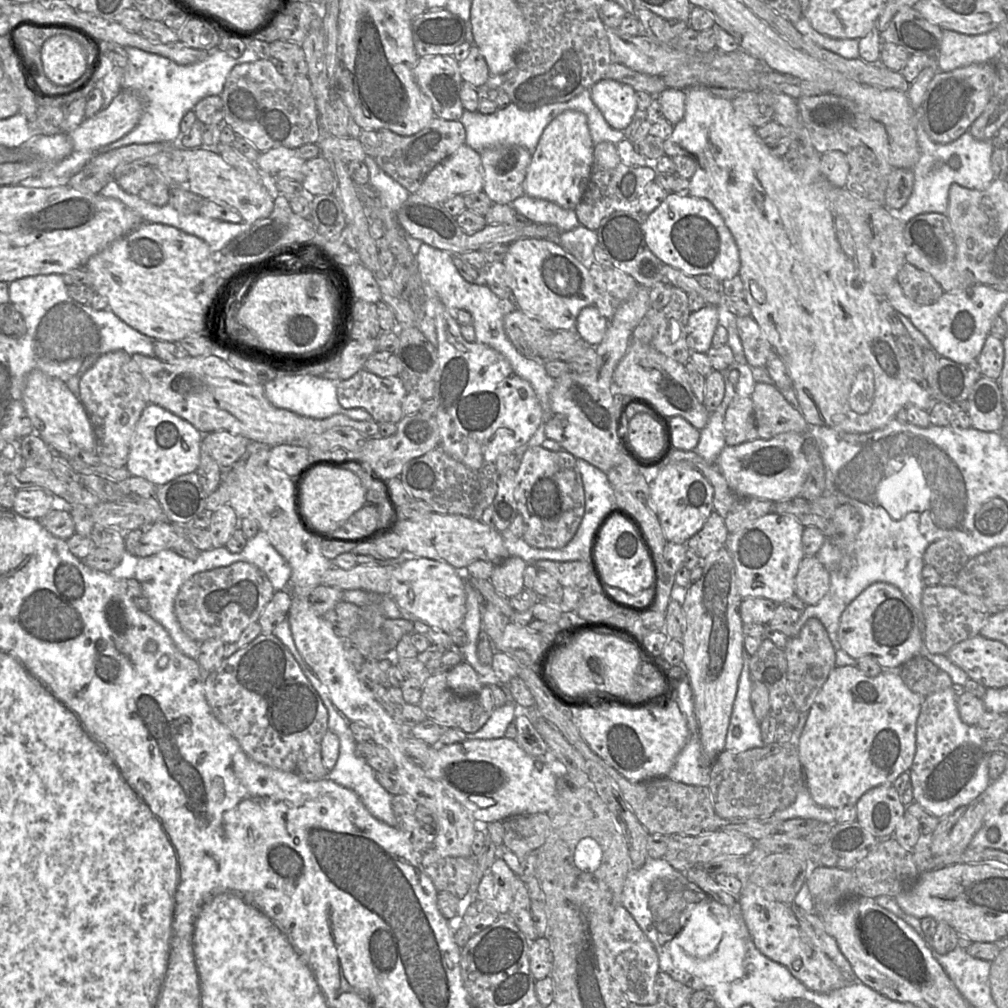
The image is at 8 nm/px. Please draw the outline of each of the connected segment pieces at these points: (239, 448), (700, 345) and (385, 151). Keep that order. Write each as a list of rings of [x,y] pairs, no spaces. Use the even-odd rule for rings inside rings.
[[[227,431],[203,434],[202,438],[207,453],[222,469],[229,469],[239,461],[250,442],[244,436]]]
[[[706,305],[696,312],[691,312],[687,322],[687,345],[692,351],[699,353],[707,353],[712,347],[712,337],[715,333],[718,322],[717,307]]]
[[[436,116],[427,127],[410,136],[399,135],[389,129],[380,129],[377,133],[380,146],[374,158],[376,163],[410,193],[416,193],[424,177],[437,164],[464,145],[466,139],[466,131],[460,120],[444,120]]]

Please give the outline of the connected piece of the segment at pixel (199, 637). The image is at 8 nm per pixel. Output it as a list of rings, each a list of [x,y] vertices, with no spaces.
[[[237,561],[190,577],[180,587],[174,609],[183,630],[198,643],[211,638],[234,643],[247,626],[258,622],[274,593],[274,587],[260,568]]]

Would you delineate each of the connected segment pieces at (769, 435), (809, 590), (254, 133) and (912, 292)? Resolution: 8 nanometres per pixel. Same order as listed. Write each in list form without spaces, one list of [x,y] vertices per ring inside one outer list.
[[[756,383],[750,398],[760,439],[769,440],[788,432],[804,433],[809,426],[815,426],[807,423],[801,411],[792,407],[774,384]]]
[[[805,556],[795,576],[795,595],[807,605],[817,604],[830,588],[830,575],[816,556]]]
[[[268,59],[241,63],[230,71],[220,94],[224,108],[223,123],[238,135],[250,141],[260,152],[277,147],[297,149],[309,143],[317,143],[320,138],[320,116],[307,76],[284,76]]]
[[[909,263],[900,268],[895,281],[909,301],[918,306],[930,305],[944,293],[940,284],[929,273]]]

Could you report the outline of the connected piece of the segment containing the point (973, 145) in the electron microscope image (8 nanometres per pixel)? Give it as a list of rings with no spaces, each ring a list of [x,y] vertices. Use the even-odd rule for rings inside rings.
[[[923,123],[916,125],[920,158],[913,168],[914,186],[906,204],[900,209],[888,209],[891,215],[903,223],[924,213],[946,214],[951,185],[984,190],[996,179],[991,168],[994,146],[991,140],[977,140],[968,131],[948,144],[934,142],[926,133]]]

